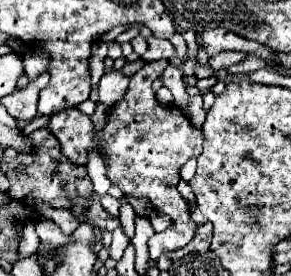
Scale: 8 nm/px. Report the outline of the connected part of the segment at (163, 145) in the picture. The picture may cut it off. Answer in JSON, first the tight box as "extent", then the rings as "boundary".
{"extent":[101,60,203,260],"boundary":[[[167,60],[145,62],[143,68],[131,76],[125,96],[115,106],[111,106],[107,124],[101,132],[107,150],[109,180],[129,196],[147,198],[155,210],[171,218],[171,226],[167,230],[155,233],[148,242],[152,260],[158,260],[163,253],[183,248],[195,236],[197,228],[197,224],[189,218],[187,202],[177,192],[177,184],[181,180],[179,168],[189,158],[201,154],[203,134],[189,122],[183,110],[179,110],[175,104],[159,104],[155,100],[151,84],[155,76],[159,76],[165,70],[167,64]]]}

